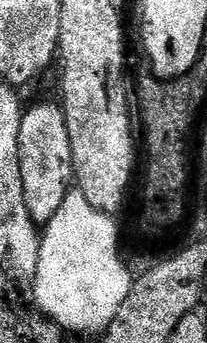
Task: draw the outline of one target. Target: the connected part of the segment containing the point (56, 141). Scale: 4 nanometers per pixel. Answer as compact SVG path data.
M59 101L40 102L37 106L29 105L25 109L22 128L18 131L18 164L22 164L26 212L30 212L36 225L43 228L50 220L54 220L74 182L70 132L66 128L64 108Z

